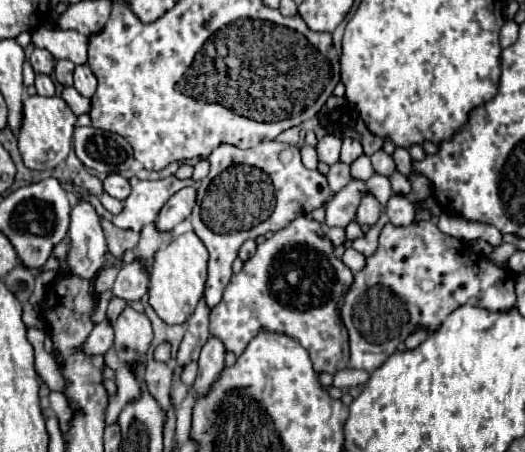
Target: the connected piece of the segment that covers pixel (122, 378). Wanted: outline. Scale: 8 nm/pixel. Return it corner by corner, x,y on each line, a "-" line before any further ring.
108,350
108,352
104,354
104,358
106,358
106,364
108,364
112,370
116,370
116,384
118,384
118,392
116,392
116,396
110,398
110,404
108,404
108,410
106,410
106,422
112,424
112,422
118,418
120,410
122,410
130,400
136,400
136,398
140,396
140,388
138,388
134,376
130,374
128,366
118,360
118,356
114,354
114,350

